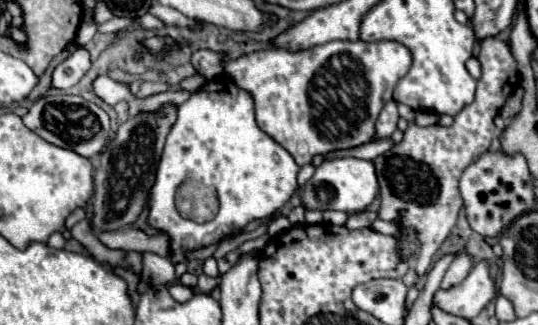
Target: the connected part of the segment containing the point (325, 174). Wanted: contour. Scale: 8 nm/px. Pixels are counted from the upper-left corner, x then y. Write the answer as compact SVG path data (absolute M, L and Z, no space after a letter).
M341 157L341 159L327 159L323 161L315 175L301 187L301 205L313 211L327 211L337 209L345 213L359 213L365 211L379 193L375 167L371 161L357 159L357 157Z

